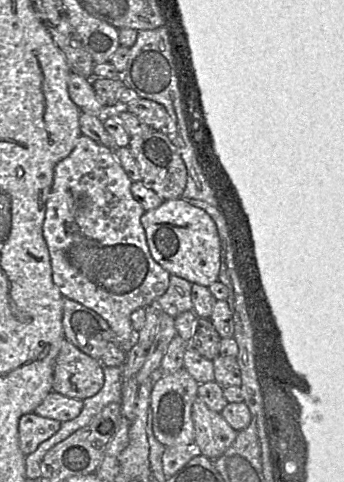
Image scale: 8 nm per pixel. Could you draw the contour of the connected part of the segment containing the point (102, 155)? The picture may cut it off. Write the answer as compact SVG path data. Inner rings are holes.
M81 134L71 153L58 162L54 168L53 183L46 201L45 216L42 225L43 238L47 245L50 257L52 280L61 295L63 298L76 301L99 314L114 332L116 344L121 346L126 352L130 349L130 343L135 342L134 338L136 331L134 331L131 324L131 314L139 308L151 306L157 298L162 296L169 286L169 278L171 275L152 258L149 252L145 230L141 224L141 216L145 213L145 210L134 199L131 193L132 183L133 182L116 159L113 150L98 145L92 139Z

